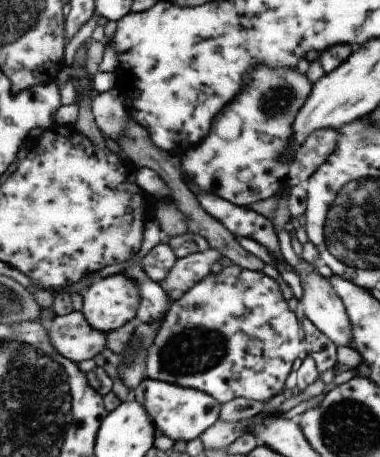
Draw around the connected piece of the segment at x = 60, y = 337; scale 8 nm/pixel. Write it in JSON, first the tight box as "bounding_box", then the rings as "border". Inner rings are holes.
{"bounding_box":[43,312,106,365],"border":[[[81,312],[55,316],[43,326],[48,331],[53,349],[77,365],[93,359],[106,348],[104,334],[91,329]]]}

